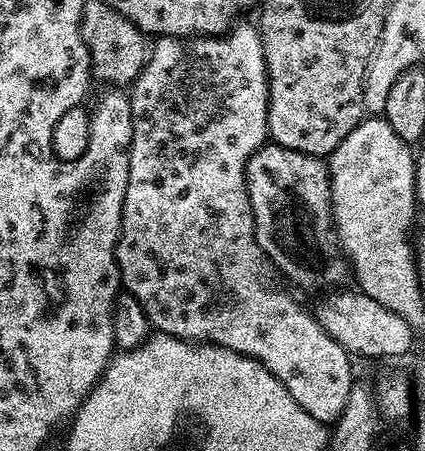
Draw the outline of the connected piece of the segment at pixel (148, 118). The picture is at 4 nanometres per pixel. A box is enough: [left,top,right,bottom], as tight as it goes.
[118,24,356,423]

